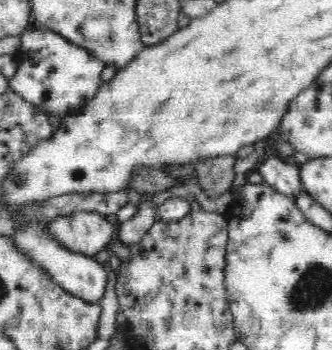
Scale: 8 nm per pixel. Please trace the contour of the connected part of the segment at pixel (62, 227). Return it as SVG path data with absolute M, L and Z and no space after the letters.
M84 210L73 211L70 215L57 215L56 219L48 220L53 237L68 247L70 251L82 255L94 255L104 249L110 239L116 235L117 225L98 212Z

